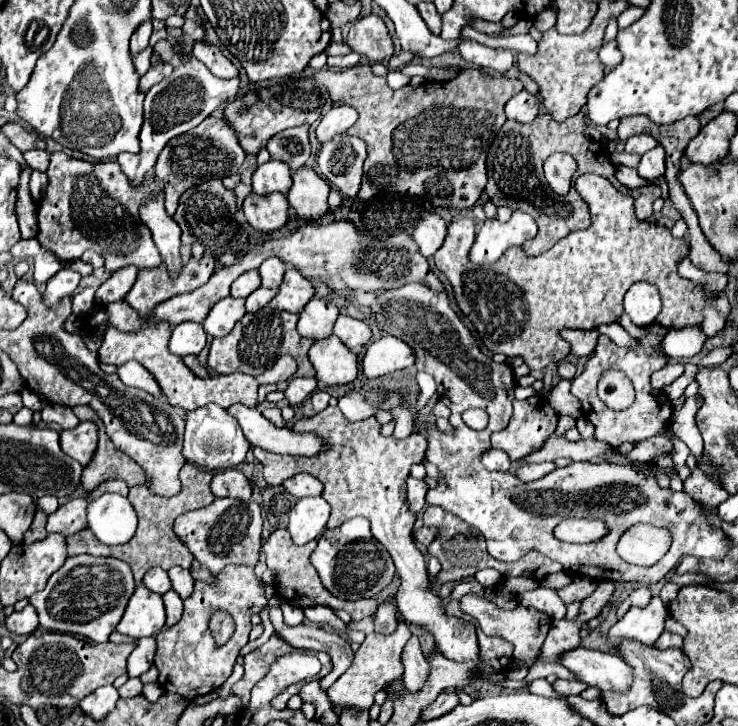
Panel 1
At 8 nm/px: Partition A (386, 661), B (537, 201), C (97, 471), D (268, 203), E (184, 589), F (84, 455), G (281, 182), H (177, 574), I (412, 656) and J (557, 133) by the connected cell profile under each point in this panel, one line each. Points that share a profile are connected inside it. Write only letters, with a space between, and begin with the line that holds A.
A
B J
C
D
E H
F
G
I

